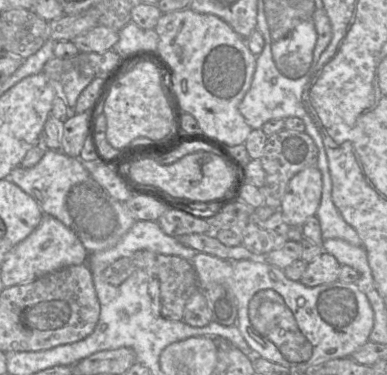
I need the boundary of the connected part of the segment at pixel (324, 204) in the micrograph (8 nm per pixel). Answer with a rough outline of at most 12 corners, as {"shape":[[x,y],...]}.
{"shape":[[318,154],[323,190],[316,216],[324,240],[362,246],[333,202],[327,154]]}

